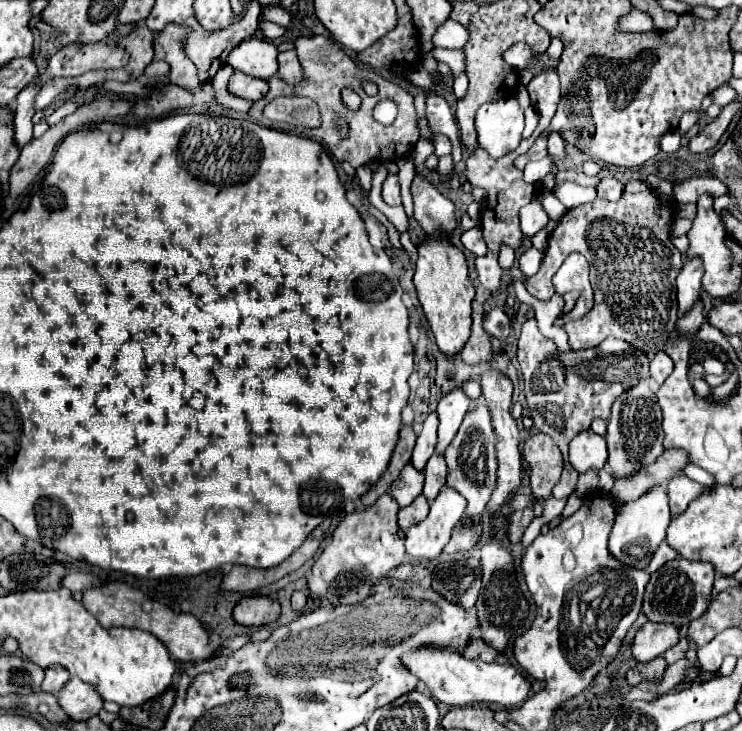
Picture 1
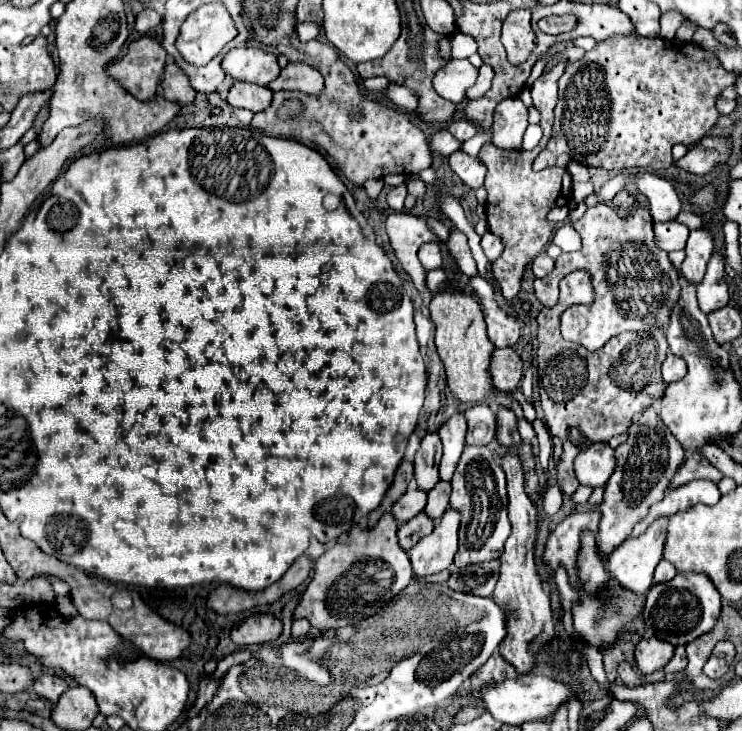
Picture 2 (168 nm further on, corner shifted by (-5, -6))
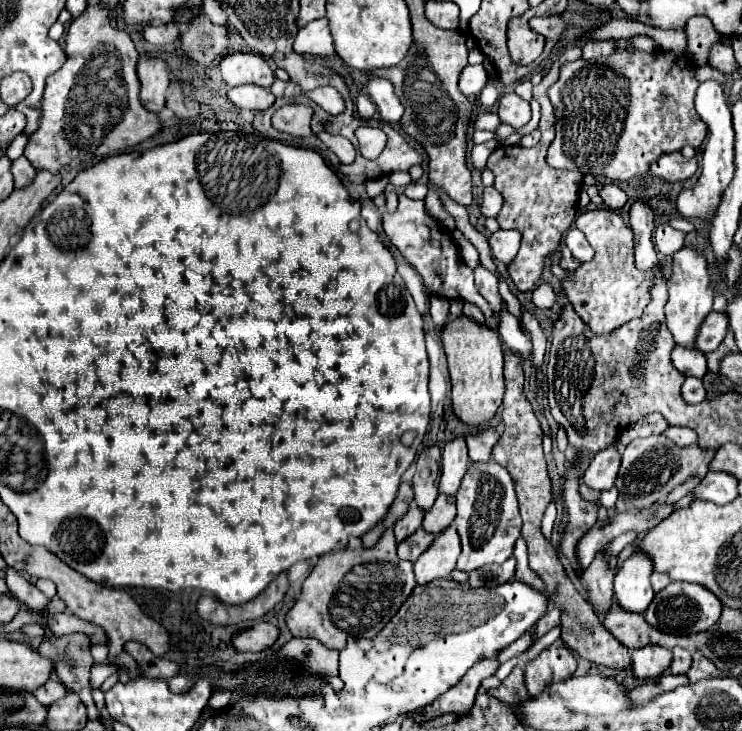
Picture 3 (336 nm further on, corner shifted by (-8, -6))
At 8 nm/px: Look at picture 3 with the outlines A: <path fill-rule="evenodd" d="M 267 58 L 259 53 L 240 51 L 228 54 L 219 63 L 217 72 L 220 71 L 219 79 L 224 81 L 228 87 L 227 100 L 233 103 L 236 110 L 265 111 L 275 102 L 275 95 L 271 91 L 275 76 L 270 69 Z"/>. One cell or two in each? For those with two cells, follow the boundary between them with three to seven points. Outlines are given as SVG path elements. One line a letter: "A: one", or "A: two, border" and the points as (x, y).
A: two, border (228, 88), (245, 83), (270, 88)

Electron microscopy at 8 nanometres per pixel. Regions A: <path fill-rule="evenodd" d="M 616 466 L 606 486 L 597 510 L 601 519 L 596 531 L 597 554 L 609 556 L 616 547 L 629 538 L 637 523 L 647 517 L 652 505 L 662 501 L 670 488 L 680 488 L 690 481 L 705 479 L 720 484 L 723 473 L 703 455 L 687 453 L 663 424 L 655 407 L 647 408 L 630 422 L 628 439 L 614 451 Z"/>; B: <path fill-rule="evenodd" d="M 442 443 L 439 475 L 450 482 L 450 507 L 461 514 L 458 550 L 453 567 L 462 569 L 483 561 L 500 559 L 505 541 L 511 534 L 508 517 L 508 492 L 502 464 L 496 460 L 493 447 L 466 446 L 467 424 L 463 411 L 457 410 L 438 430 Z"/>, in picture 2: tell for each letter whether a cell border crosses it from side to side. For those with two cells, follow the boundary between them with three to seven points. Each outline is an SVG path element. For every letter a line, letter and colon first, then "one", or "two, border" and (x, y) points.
A: two, border (687, 453), (672, 476), (669, 482), (670, 487)
B: two, border (465, 445), (457, 463), (450, 481)

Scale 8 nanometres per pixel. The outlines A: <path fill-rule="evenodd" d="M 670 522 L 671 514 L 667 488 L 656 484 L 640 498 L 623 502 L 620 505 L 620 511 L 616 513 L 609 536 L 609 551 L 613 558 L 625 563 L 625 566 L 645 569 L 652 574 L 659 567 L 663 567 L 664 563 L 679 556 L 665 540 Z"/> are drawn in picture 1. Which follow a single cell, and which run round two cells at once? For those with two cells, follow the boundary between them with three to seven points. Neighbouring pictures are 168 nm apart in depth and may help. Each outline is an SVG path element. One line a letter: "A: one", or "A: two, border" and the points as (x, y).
A: two, border (664, 540), (653, 551), (647, 564), (647, 569)

